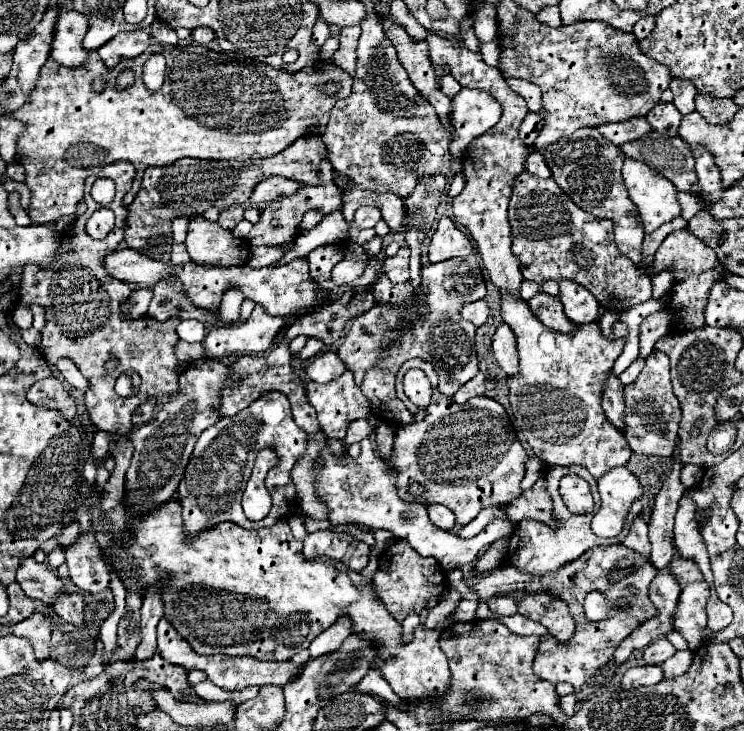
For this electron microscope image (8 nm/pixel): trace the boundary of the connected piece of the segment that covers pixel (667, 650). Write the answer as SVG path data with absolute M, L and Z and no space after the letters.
M658 638L656 642L652 642L650 646L644 648L644 662L658 666L674 654L676 654L676 648L666 638Z

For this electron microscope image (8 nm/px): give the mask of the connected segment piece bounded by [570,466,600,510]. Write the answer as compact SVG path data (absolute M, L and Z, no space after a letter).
M570 466L570 472L572 474L576 474L576 476L580 476L580 478L584 478L588 484L590 484L590 488L592 488L592 494L594 494L594 506L596 506L596 510L600 508L600 496L598 496L598 490L596 490L596 480L590 476L590 472L586 472L586 468L582 468L582 466Z

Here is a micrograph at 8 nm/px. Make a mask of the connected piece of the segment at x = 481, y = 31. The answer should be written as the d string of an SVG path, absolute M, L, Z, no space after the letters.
M482 4L474 14L474 30L480 42L492 42L496 38L496 8L490 4Z

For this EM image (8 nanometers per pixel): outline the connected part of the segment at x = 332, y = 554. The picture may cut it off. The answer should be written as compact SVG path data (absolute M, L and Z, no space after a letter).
M320 530L320 532L308 534L304 538L304 556L308 560L314 560L318 556L328 556L328 558L340 560L346 566L350 566L352 570L360 572L368 564L370 546L364 542L358 542L350 534Z

